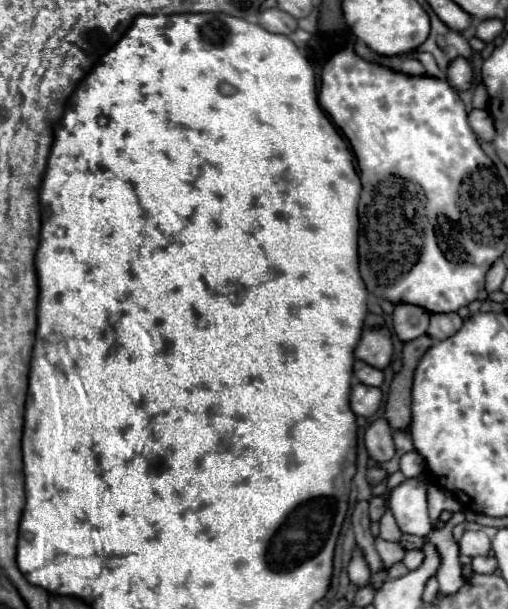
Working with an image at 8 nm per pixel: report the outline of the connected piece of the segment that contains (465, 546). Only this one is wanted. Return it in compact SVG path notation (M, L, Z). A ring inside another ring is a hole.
M465 531L463 537L459 539L459 549L463 555L469 557L487 555L491 549L491 539L483 531Z

